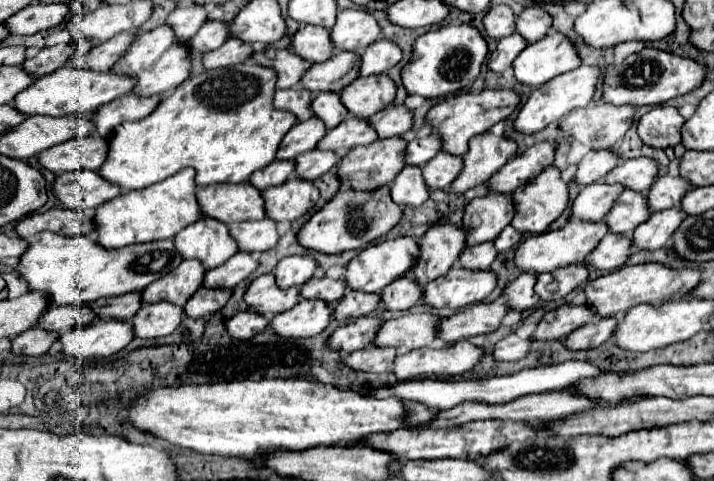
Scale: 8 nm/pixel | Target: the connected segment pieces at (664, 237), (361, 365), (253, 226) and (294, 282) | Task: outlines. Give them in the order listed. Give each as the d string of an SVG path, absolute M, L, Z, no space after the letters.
M668 208L650 214L650 218L634 230L632 246L636 250L664 248L684 218L686 214L680 208Z
M366 346L348 356L342 356L342 362L356 372L390 372L394 354L394 348Z
M270 218L256 220L256 222L238 222L230 224L230 236L238 242L242 252L266 252L276 246L278 232L276 224Z
M288 256L276 264L274 276L278 286L282 288L302 286L306 280L312 278L316 268L318 268L318 262L310 256Z

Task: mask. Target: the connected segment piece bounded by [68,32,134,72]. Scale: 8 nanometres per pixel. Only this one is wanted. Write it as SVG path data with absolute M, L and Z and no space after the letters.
M122 32L114 38L90 48L86 54L74 54L68 64L74 68L86 68L86 70L108 70L116 64L116 60L124 54L124 50L134 42L134 34Z

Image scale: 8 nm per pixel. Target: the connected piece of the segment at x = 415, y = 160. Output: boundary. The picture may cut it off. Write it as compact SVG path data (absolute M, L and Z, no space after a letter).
M430 134L426 138L418 138L418 140L408 142L406 154L404 154L404 162L410 164L410 166L424 166L440 150L442 150L442 144L440 144L438 136Z

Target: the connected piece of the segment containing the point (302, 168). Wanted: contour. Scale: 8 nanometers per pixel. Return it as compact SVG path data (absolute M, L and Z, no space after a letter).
M310 150L294 158L296 170L294 174L302 180L316 180L324 172L328 172L340 158L334 152L324 152L324 150Z

